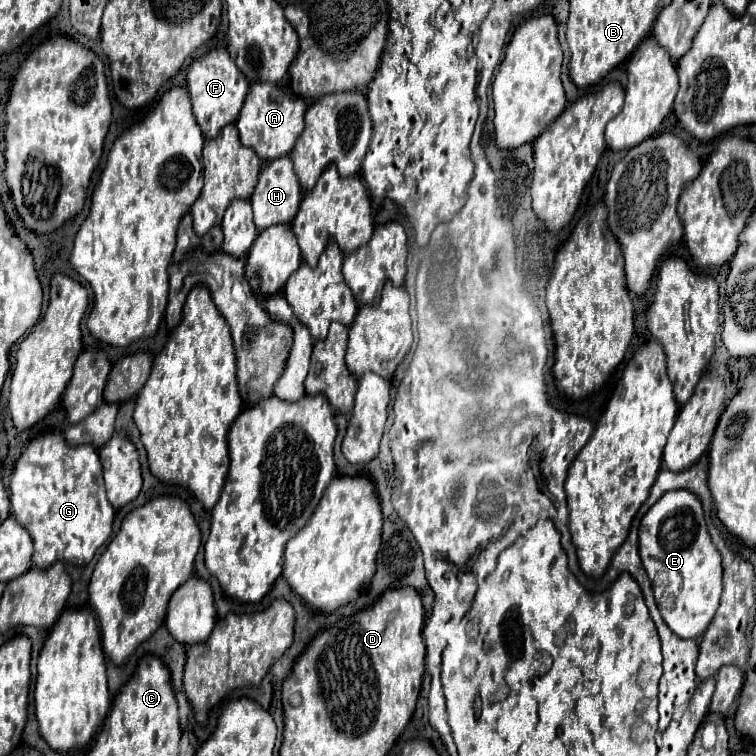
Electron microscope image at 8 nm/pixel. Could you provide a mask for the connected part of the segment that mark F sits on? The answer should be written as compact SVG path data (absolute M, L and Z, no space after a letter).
M214 48L214 50L206 52L204 56L192 60L192 64L188 66L186 84L188 84L196 120L200 124L204 136L208 136L208 138L216 138L216 134L220 132L222 126L236 122L244 96L250 86L248 80L244 80L244 76L240 76L240 70L236 68L236 64L232 64L232 56L226 48Z

